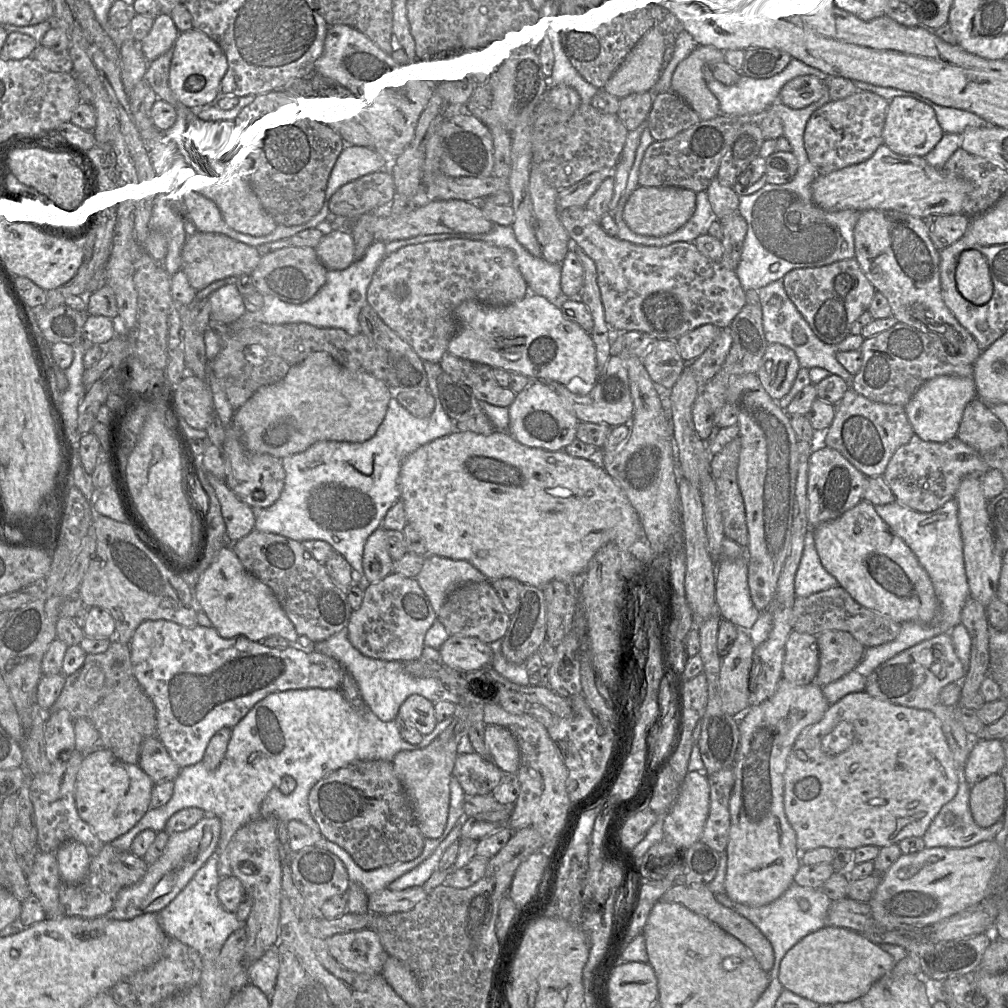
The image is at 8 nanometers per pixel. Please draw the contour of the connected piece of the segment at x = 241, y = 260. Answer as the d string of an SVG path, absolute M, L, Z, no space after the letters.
M191 228L182 248L181 269L190 285L198 292L215 281L251 274L259 264L261 256L256 247L235 240L226 234L202 232Z

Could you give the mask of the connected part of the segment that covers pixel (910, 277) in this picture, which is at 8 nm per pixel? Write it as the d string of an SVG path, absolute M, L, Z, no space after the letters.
M864 210L854 227L855 259L862 272L888 300L893 316L899 323L904 323L926 334L953 365L972 365L983 351L974 337L958 322L945 305L940 285L939 251L934 247L926 230L923 219L893 210Z

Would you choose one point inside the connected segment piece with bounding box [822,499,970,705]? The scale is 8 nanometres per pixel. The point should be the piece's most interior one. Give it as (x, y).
(934, 537)

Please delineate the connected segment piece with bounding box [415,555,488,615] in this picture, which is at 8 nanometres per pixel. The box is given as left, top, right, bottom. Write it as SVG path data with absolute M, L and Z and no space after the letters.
M427 555L420 573L415 577L426 594L436 615L440 611L447 597L458 587L470 582L488 581L487 577L465 560L452 560L450 558Z

